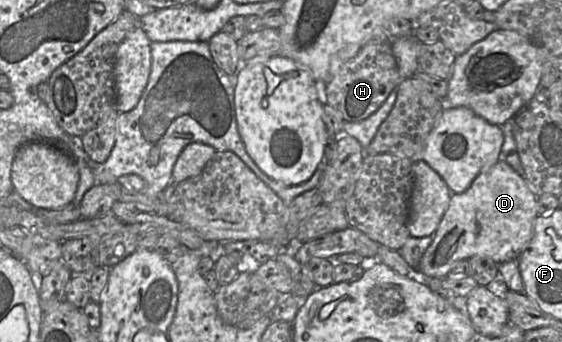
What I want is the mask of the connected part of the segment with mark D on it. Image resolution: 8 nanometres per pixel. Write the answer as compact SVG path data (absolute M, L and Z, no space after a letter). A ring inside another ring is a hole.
M505 161L481 172L468 190L452 194L449 207L424 253L418 272L433 278L445 278L461 260L474 256L488 257L497 264L518 259L533 238L539 215L537 196L516 171Z

